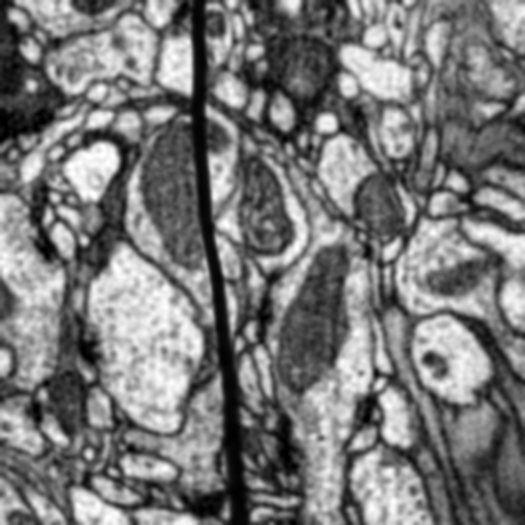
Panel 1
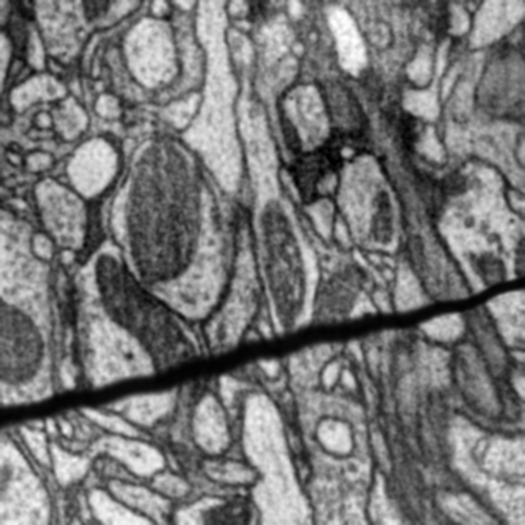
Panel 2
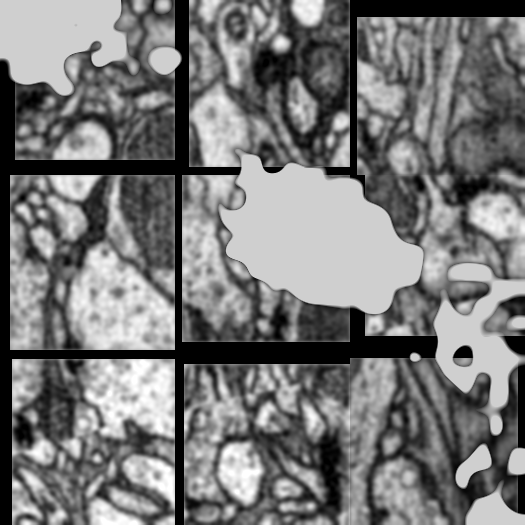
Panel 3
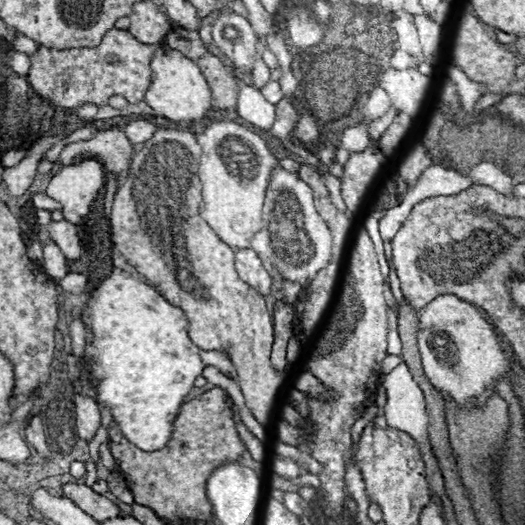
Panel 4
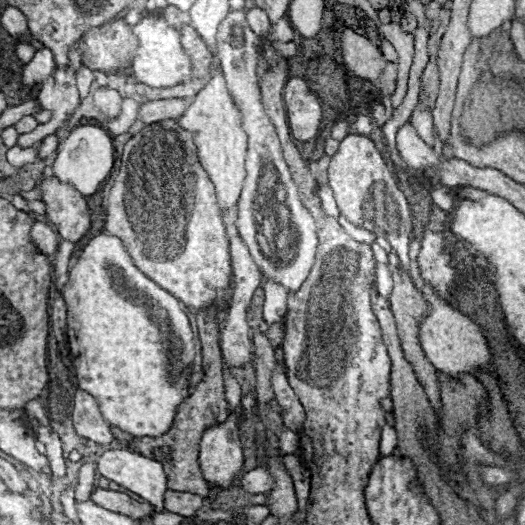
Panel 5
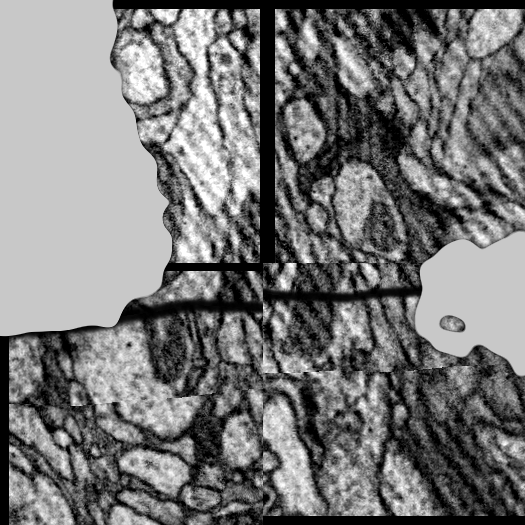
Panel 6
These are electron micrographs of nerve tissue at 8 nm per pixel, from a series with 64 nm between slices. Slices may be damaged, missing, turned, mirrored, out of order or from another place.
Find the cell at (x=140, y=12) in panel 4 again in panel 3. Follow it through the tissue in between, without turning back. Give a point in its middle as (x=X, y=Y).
(x=142, y=1)

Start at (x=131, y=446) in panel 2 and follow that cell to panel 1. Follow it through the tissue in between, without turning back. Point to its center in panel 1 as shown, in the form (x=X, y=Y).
(x=150, y=468)

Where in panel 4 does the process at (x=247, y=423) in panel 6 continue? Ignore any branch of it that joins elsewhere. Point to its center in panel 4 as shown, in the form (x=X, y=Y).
(x=234, y=490)

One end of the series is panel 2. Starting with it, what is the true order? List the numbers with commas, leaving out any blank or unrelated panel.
2, 6, 5, 3, 1, 4

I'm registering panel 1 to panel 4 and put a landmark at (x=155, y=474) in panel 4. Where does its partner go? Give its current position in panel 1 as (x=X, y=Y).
(x=167, y=457)

